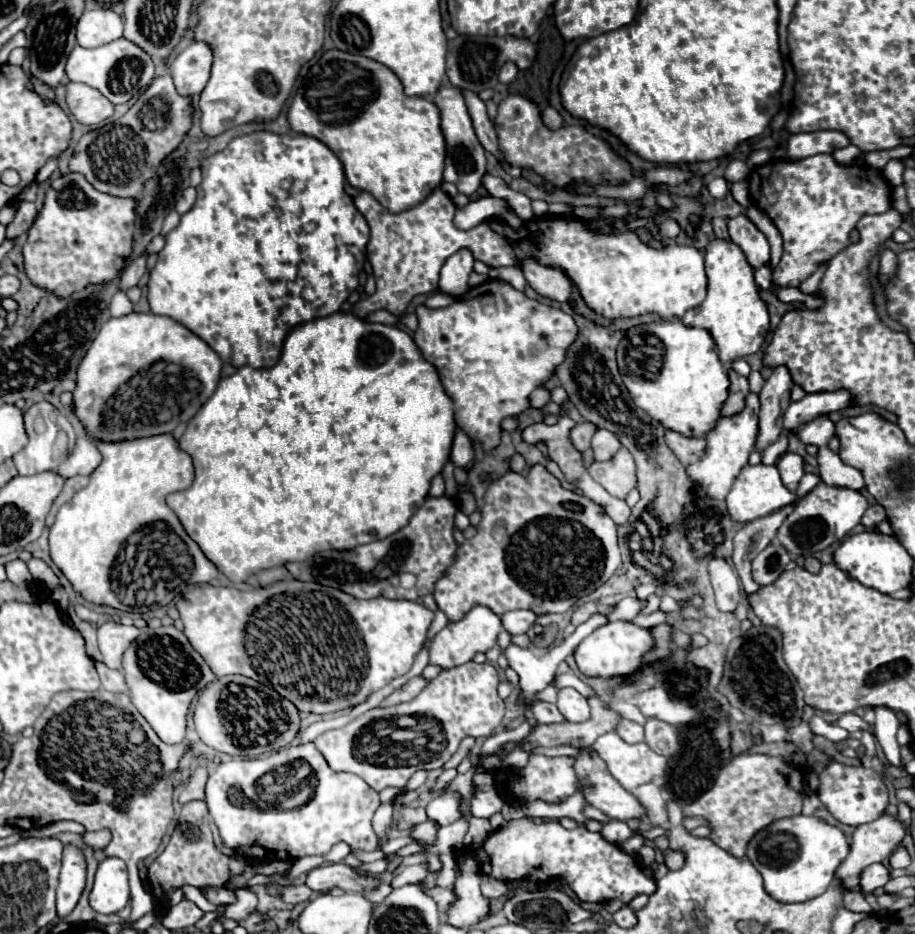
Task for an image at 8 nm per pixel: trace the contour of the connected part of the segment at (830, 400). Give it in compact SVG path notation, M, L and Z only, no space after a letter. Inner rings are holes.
M835 391L835 393L811 393L805 395L801 401L791 403L783 417L783 427L787 431L795 431L799 425L813 421L821 415L835 413L851 403L851 393Z

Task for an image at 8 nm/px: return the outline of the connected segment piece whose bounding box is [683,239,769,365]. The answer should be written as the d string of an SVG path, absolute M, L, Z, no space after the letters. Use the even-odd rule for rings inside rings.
M713 239L705 249L705 271L707 297L699 307L693 307L683 315L683 325L709 331L719 349L721 363L727 365L733 359L751 355L761 349L769 331L769 315L765 303L759 297L753 269L747 263L745 253L741 253L739 245L729 239Z

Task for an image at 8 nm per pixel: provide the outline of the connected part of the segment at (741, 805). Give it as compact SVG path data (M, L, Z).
M739 755L731 759L715 779L715 785L697 801L685 807L685 815L701 815L713 829L711 839L735 857L745 855L749 839L771 821L801 813L803 795L799 793L803 773L781 757L769 755Z

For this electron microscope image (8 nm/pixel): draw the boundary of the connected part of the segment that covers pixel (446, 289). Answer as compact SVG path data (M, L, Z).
M461 249L459 253L451 255L443 269L441 269L441 279L439 279L439 291L449 295L449 297L461 297L463 293L469 291L469 275L473 273L473 263L475 259L467 249Z

